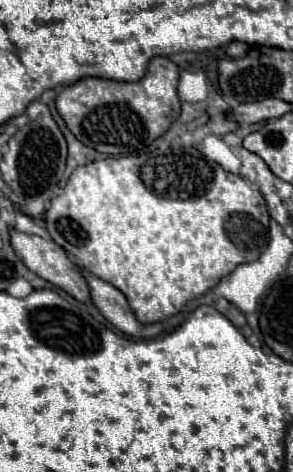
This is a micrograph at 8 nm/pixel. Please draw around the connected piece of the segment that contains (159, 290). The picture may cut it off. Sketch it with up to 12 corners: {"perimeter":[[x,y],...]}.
{"perimeter":[[198,149],[78,167],[50,237],[180,313],[266,247],[266,201]]}

